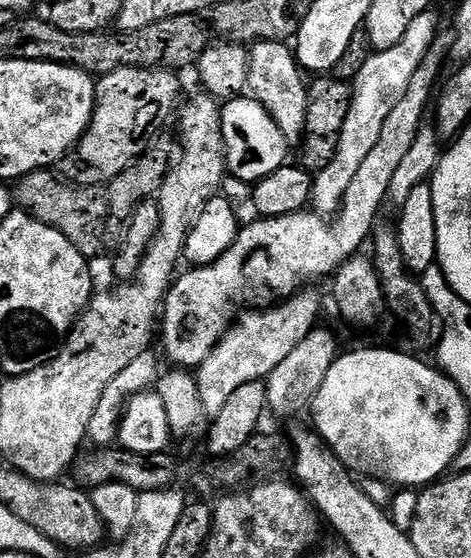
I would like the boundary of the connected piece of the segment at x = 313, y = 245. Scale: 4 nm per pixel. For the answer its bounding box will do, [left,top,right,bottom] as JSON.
[160,34,451,369]

